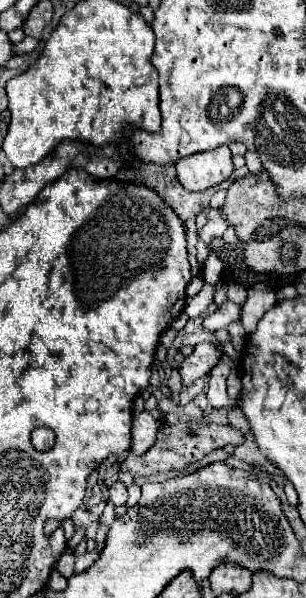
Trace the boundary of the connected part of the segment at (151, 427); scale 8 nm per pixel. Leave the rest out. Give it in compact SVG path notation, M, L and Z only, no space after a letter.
M139 413L133 417L133 435L131 435L131 451L135 455L147 453L155 441L157 425L151 413Z

